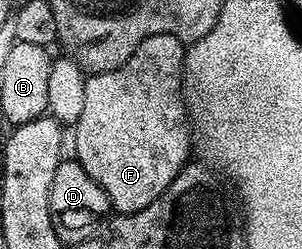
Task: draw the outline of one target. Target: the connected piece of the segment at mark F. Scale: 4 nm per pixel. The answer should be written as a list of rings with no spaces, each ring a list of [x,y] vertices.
[[[154,34],[143,40],[138,50],[134,50],[134,54],[130,54],[122,66],[89,75],[84,81],[82,114],[78,114],[78,122],[74,125],[74,158],[82,170],[86,170],[86,174],[90,174],[98,186],[102,186],[109,205],[117,213],[131,214],[146,210],[146,206],[161,196],[189,163],[188,152],[190,156],[194,145],[184,102],[185,51],[185,41],[174,34]]]

